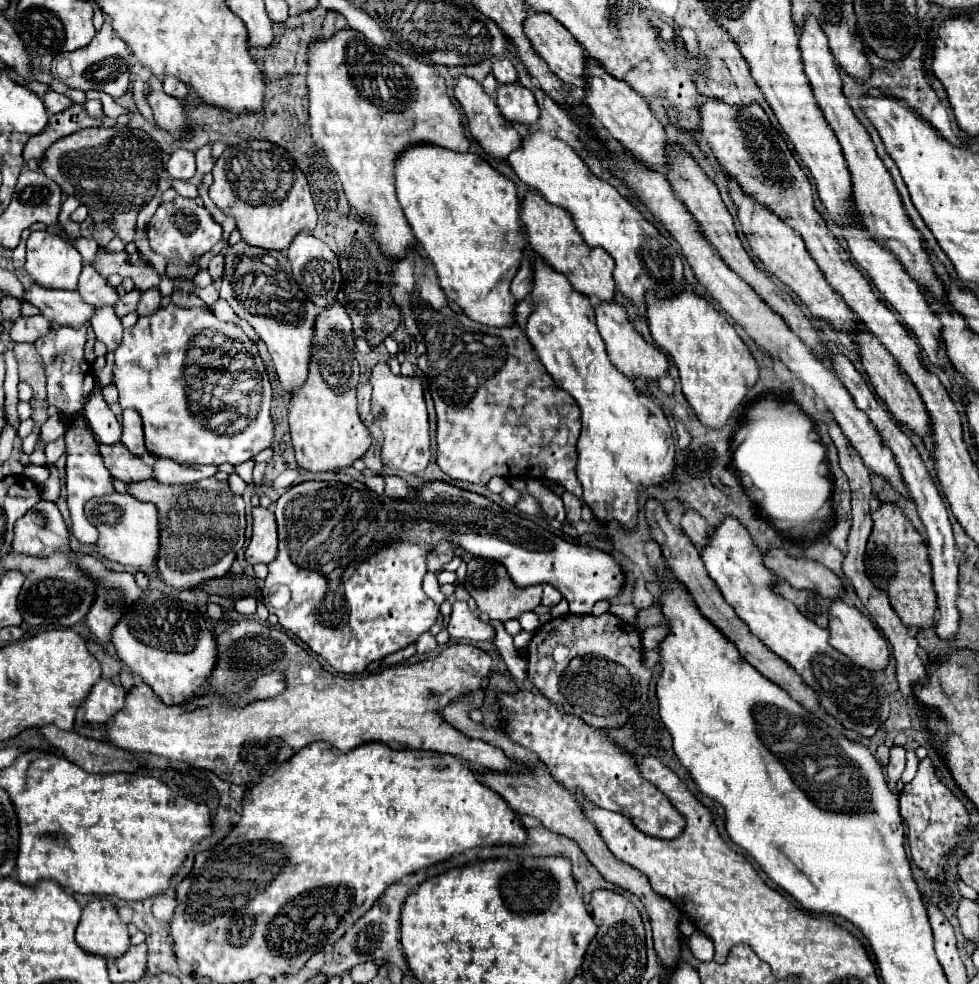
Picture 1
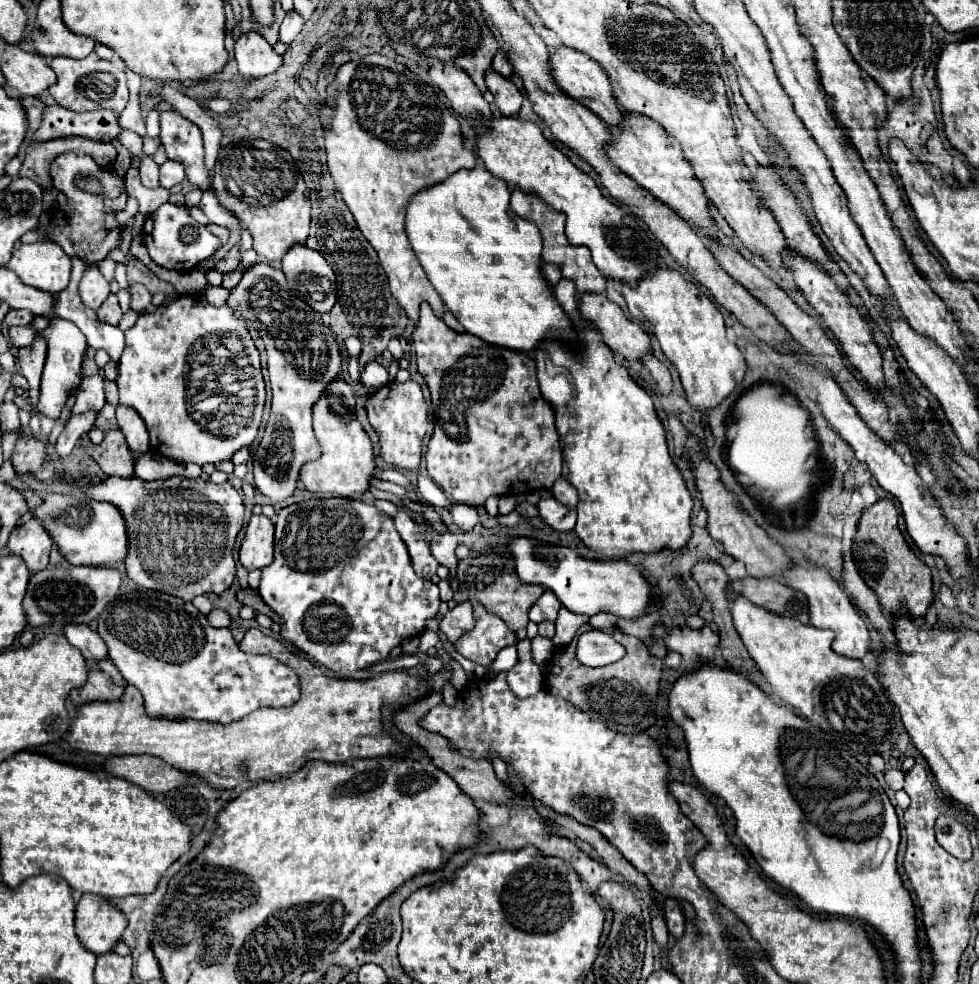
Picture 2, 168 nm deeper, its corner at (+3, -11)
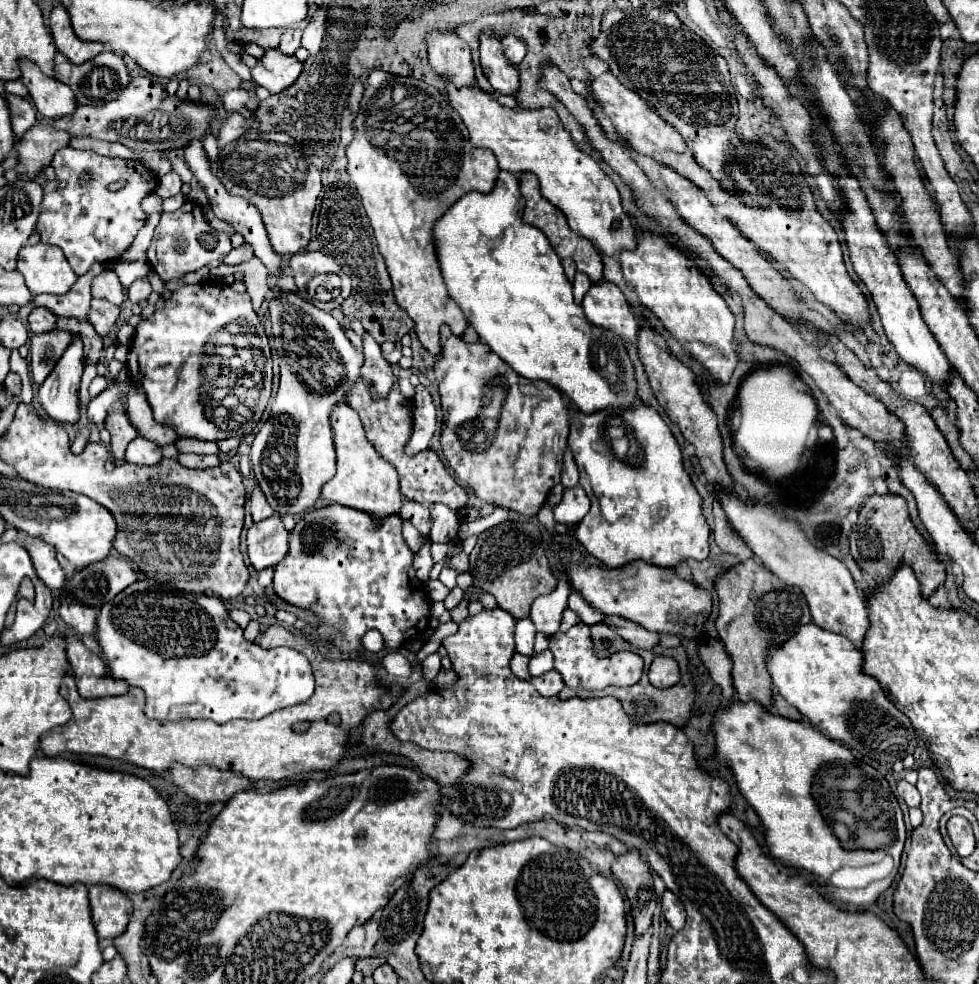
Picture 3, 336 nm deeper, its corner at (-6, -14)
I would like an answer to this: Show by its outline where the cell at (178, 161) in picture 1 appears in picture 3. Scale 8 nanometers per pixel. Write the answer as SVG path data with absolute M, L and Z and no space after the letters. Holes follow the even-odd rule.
M167 173L167 175L163 175L163 177L159 177L159 185L157 185L157 189L155 189L155 193L159 195L159 197L173 197L173 195L177 195L179 191L181 191L181 179L179 179L179 175L177 173Z

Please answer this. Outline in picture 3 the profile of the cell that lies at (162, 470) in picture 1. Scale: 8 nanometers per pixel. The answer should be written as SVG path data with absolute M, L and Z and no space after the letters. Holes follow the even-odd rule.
M137 435L125 451L125 461L127 463L135 463L135 465L151 465L151 463L159 463L161 455L161 447L157 443L153 443L151 439L145 439L141 435Z

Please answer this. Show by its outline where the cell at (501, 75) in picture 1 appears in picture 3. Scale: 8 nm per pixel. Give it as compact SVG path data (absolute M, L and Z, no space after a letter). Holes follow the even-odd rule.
M507 35L507 37L501 39L501 43L503 43L503 49L505 49L507 59L509 59L513 65L519 65L519 63L523 61L525 53L527 53L527 47L525 47L523 39L519 39L519 37L515 37L515 35Z

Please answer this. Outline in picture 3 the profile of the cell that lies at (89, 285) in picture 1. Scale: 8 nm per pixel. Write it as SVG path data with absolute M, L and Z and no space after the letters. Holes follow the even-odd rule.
M105 269L103 273L99 273L95 279L93 279L93 285L91 285L91 295L97 297L97 299L107 299L111 301L113 305L121 305L125 295L123 295L123 287L117 279L117 275L109 269Z

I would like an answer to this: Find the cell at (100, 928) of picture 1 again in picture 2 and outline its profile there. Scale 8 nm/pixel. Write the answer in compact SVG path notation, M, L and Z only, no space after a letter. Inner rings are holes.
M84 894L76 904L76 936L96 956L108 954L126 930L126 916L106 898Z

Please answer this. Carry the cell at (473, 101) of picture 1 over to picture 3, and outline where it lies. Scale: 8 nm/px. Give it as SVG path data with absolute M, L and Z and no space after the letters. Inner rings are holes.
M431 31L423 41L429 51L429 63L441 77L451 79L459 87L475 85L471 49L455 31Z

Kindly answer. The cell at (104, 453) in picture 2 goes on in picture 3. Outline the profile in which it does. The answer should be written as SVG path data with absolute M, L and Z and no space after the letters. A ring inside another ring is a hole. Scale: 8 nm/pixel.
M111 411L105 419L105 429L111 433L111 451L117 461L123 461L123 451L131 439L135 439L137 429L131 425L123 411Z

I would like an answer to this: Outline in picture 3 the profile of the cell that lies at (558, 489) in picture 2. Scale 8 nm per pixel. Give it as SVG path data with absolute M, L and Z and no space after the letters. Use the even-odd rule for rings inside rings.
M569 447L563 453L563 471L561 471L561 483L563 487L575 487L579 483L579 471L575 467L573 455L569 451Z

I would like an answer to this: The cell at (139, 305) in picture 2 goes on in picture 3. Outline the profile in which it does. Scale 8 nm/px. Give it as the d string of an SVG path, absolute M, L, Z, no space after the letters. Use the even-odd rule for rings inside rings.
M139 277L133 281L133 285L127 289L127 297L131 303L139 303L143 299L149 299L151 295L151 283L147 277Z

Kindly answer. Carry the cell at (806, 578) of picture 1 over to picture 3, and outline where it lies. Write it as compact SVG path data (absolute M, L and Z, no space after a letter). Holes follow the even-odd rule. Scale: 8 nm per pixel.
M643 321L643 325L639 327L637 351L639 351L639 359L645 367L645 373L649 377L649 383L651 383L651 389L653 389L657 401L667 411L669 419L679 425L679 429L683 431L683 437L689 443L693 443L695 455L701 461L705 477L709 481L723 483L723 487L733 487L727 467L723 463L723 443L721 443L721 435L717 429L717 417L711 411L711 407L705 403L705 399L701 397L701 391L699 391L693 371L671 353L665 339L661 335L657 335L647 321Z

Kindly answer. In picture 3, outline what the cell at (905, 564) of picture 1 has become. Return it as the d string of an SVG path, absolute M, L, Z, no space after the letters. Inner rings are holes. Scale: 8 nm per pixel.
M899 495L867 497L859 509L859 519L851 529L849 543L851 543L851 553L855 561L859 563L859 567L865 573L869 573L877 583L889 579L895 571L895 565L899 563L907 563L915 571L925 597L929 597L943 583L945 565L931 551L927 541L921 537L921 533L913 525L909 511L907 511L907 501Z

